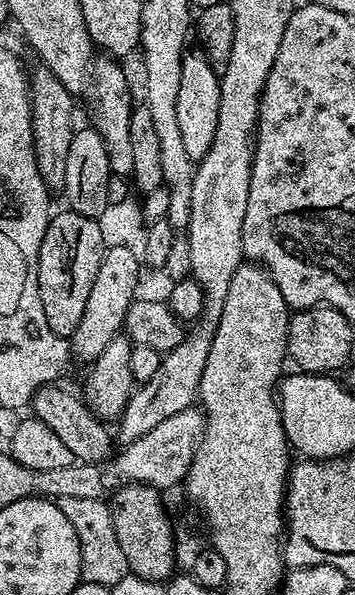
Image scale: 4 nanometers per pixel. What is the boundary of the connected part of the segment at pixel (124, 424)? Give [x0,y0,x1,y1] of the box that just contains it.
[116,16,289,443]

